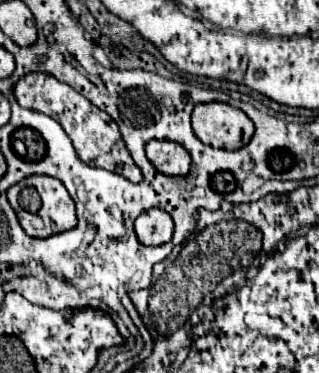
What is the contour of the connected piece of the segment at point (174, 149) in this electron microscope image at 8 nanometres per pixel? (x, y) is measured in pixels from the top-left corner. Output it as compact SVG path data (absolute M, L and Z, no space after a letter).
M149 141L147 157L155 165L155 169L165 175L187 175L191 167L191 155L183 145L173 141Z

